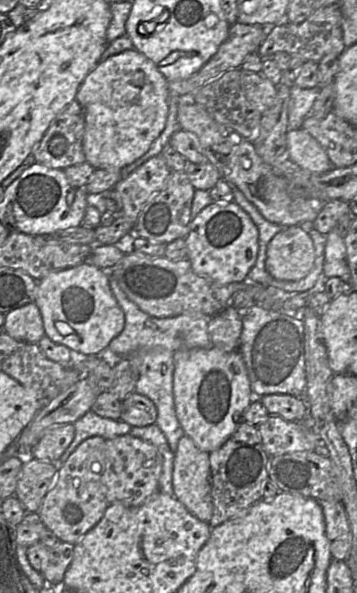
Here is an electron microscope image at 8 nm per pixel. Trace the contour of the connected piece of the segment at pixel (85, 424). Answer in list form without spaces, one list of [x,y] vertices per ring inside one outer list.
[[[91,410],[78,419],[74,423],[74,427],[75,436],[73,441],[61,455],[59,461],[52,462],[57,466],[58,469],[66,462],[71,453],[84,440],[94,436],[103,437],[105,440],[109,440],[118,436],[129,434],[132,428],[124,421],[104,418]]]

